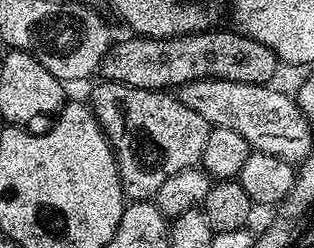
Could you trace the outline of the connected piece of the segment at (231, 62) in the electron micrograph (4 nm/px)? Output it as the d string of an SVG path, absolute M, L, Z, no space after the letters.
M213 28L202 33L185 34L174 38L130 36L126 42L113 41L112 47L102 60L99 73L103 81L126 84L143 90L174 90L197 79L227 79L230 82L262 85L271 83L277 68L280 68L280 61L273 50L237 30L224 29Z

